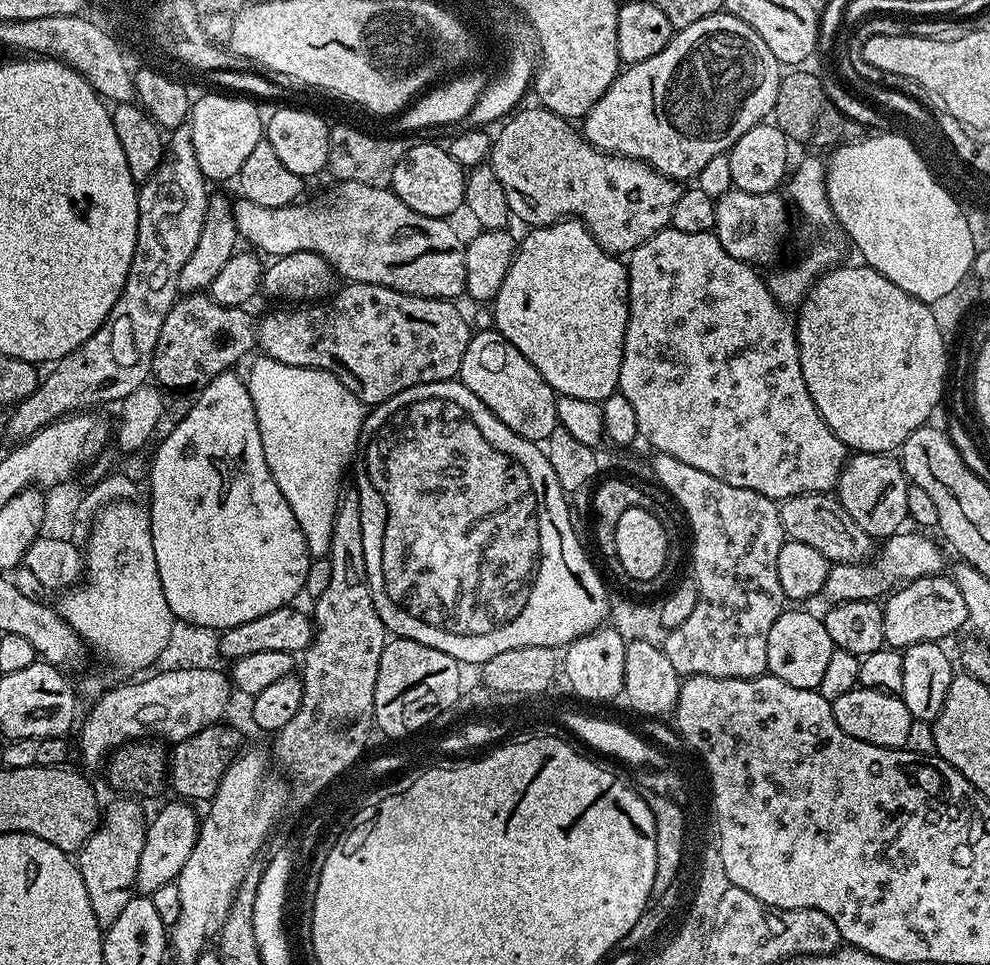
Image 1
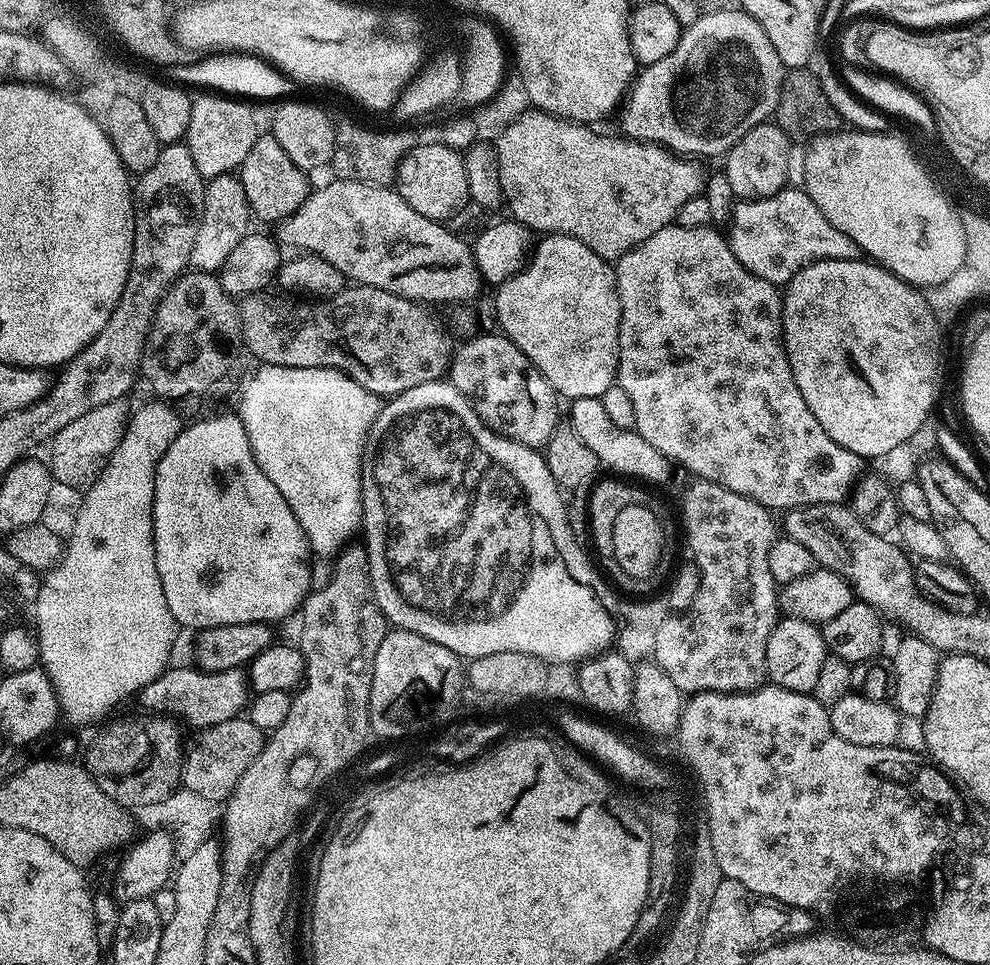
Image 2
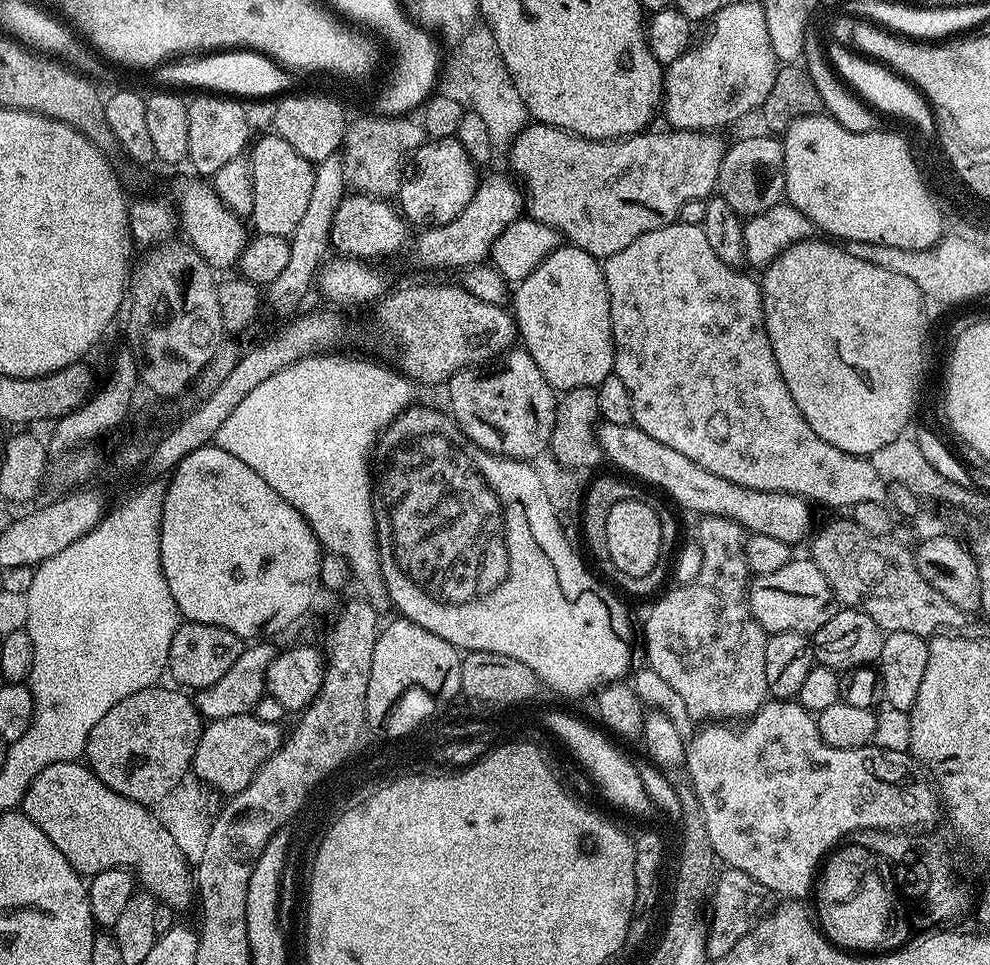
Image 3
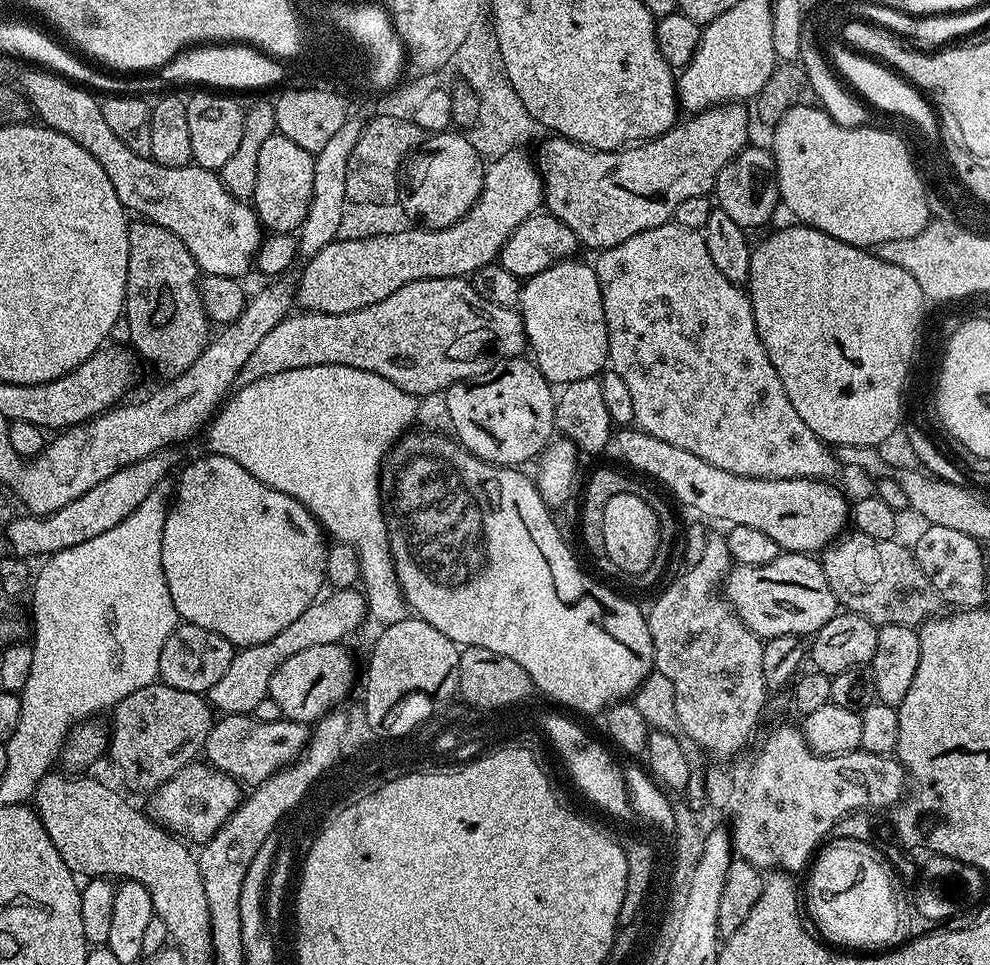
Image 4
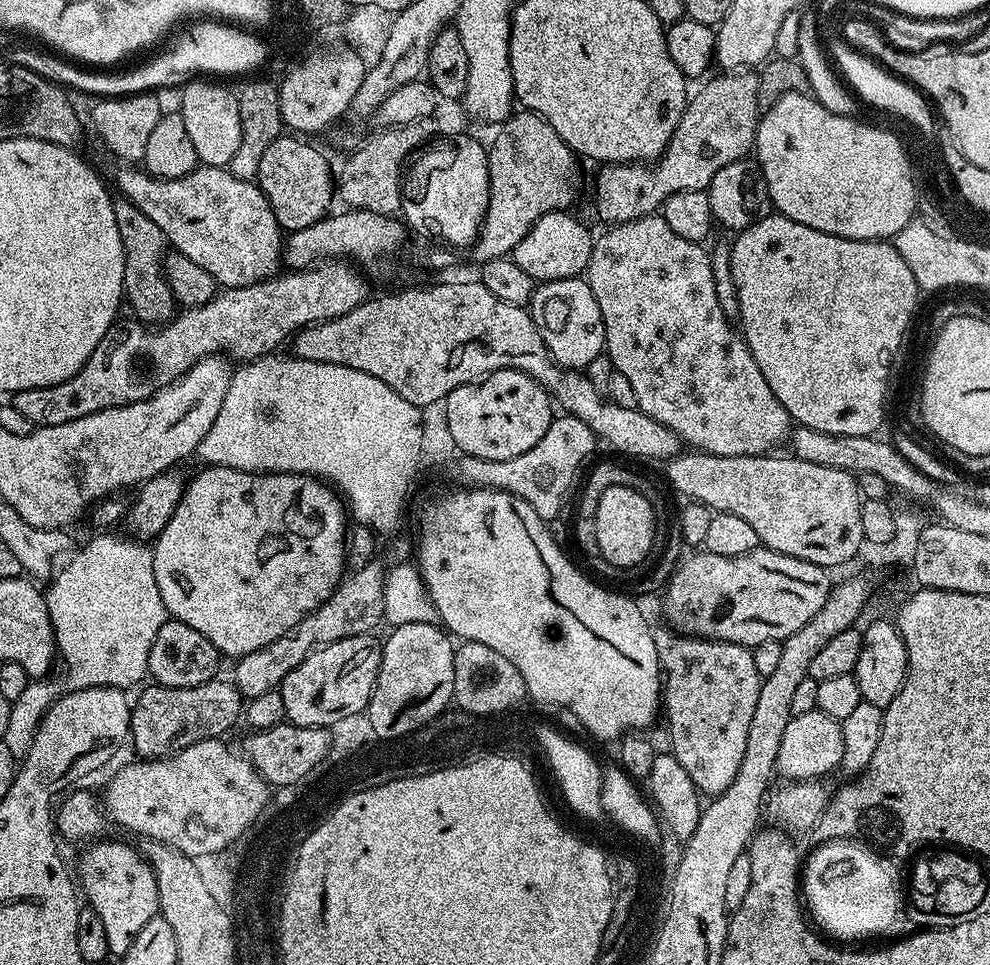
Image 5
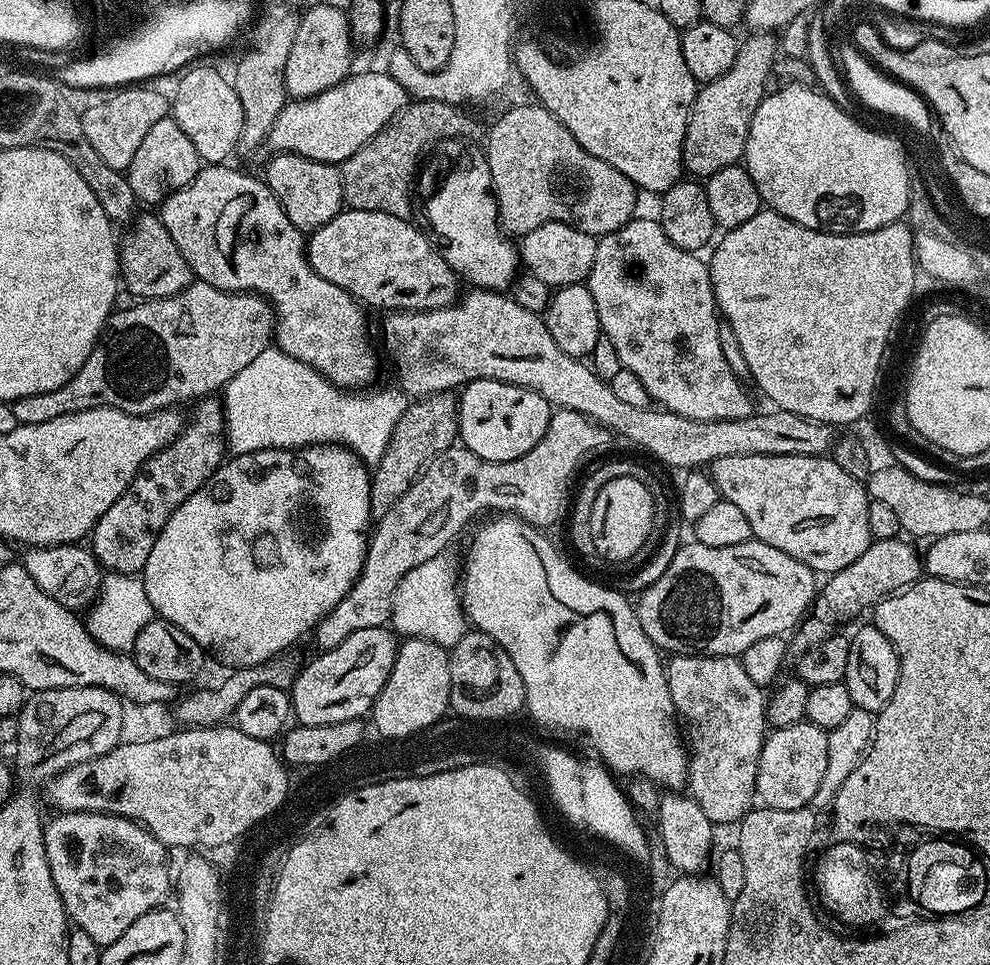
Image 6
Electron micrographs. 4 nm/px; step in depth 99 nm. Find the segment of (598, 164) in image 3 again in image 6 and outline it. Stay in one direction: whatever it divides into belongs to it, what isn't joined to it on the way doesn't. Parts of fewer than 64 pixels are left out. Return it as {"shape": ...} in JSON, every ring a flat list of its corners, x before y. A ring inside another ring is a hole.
{"shape":[[758,32,749,37,737,47,734,66,697,91,684,139,684,167,693,177,707,178,726,166,741,163,754,110,764,101,768,76,770,80,778,59,778,40,773,33]]}

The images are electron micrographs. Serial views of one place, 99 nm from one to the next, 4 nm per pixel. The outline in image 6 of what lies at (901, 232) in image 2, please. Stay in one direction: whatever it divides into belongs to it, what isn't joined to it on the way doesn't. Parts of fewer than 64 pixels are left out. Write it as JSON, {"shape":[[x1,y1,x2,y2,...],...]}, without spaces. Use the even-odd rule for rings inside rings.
{"shape":[[790,84,780,86,777,92,769,91,764,97,764,101,754,110,754,118,750,122,750,134,746,138,746,146,742,157,743,167,748,169,750,178,754,178,754,186,758,186,758,194,761,201,771,211,782,214,790,218,790,222,798,222,810,230,819,232,869,232,878,230,887,224,897,223,905,215,907,210,906,194,906,170,900,161,900,148,897,144,892,144,890,138,881,136,875,127,867,128,864,124,859,124,843,107,835,104,824,92,817,90,812,86,803,84]]}

